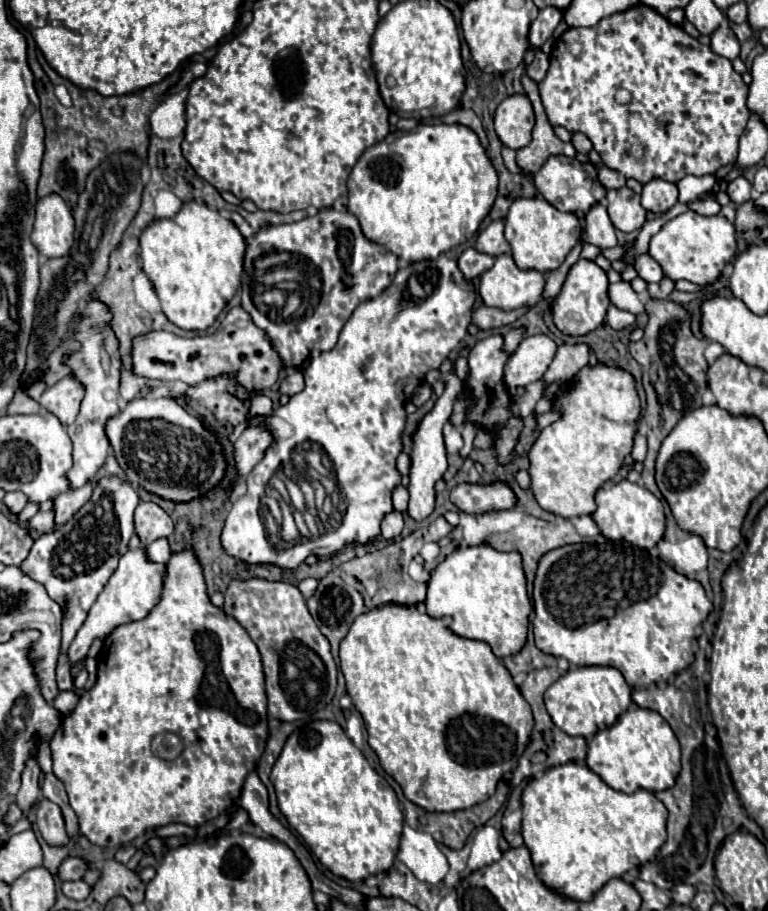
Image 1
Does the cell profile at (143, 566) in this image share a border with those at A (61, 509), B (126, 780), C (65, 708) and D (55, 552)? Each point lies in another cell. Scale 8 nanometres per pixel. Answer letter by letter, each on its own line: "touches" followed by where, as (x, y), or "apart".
A: apart
B: touches (150, 611)
C: apart
D: touches (90, 607)

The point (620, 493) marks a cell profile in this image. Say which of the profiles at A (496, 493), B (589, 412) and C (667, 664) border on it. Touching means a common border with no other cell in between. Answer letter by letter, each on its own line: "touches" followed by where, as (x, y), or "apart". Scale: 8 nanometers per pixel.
A: apart
B: touches (595, 494)
C: touches (631, 543)

